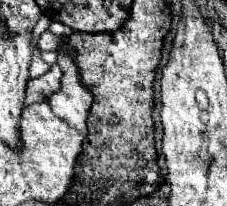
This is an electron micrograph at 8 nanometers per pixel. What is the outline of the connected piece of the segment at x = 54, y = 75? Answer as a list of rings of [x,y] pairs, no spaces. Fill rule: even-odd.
[[[57,64],[51,66],[51,70],[39,78],[31,78],[27,82],[27,106],[33,102],[45,102],[51,94],[55,94],[61,88],[61,68]]]

